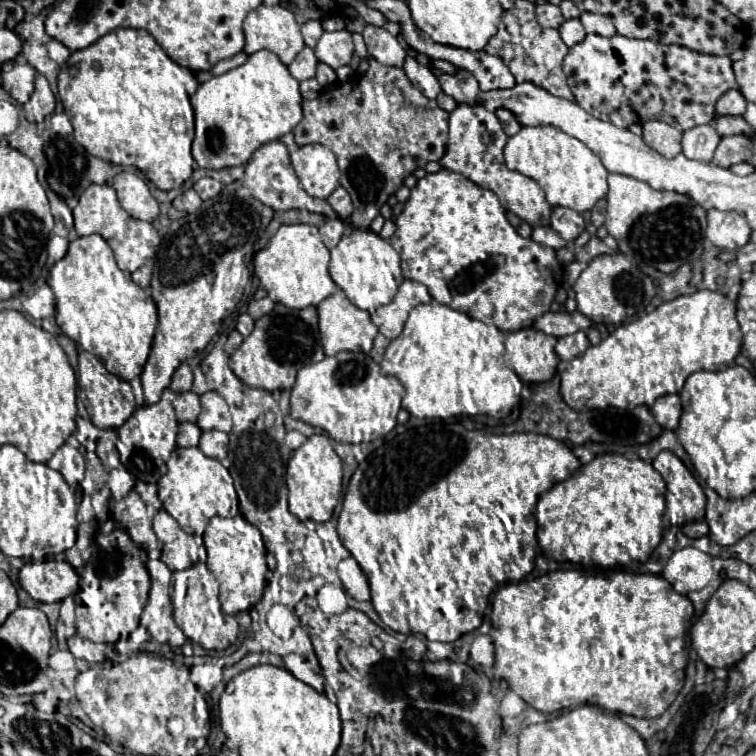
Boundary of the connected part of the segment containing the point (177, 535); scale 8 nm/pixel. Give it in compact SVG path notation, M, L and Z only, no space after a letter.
M163 508L155 514L153 520L153 530L159 540L161 548L161 560L175 572L175 570L185 570L191 566L191 556L189 556L189 544L191 544L191 534L183 532L181 526L173 516L169 516Z

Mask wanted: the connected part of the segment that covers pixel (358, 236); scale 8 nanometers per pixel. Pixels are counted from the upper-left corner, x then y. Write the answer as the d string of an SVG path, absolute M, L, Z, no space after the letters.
M347 230L343 234L341 242L331 250L329 274L333 282L347 294L351 304L367 312L375 312L379 306L389 304L403 282L399 254L387 240L371 230Z

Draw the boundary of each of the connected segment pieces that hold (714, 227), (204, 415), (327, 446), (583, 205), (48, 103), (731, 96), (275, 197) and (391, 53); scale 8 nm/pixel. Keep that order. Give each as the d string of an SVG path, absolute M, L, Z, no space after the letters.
M709 210L707 218L709 218L709 226L707 226L705 236L717 248L735 250L749 242L751 228L741 214Z
M207 392L201 396L201 414L197 424L201 430L231 430L229 406L217 392Z
M315 434L307 438L307 442L293 452L287 464L285 482L289 488L289 510L297 518L327 522L333 516L333 508L337 506L343 492L343 464L325 434Z
M523 126L505 146L505 162L511 170L517 170L533 178L545 192L551 206L565 206L577 212L591 210L597 200L607 196L609 172L601 164L599 156L581 140L567 136L555 126Z
M37 74L35 78L35 92L31 94L29 102L23 104L23 110L25 110L25 116L27 120L31 122L43 122L45 116L53 114L55 110L55 96L49 88L49 82L43 74Z
M729 90L717 100L715 114L717 116L741 116L745 112L745 104L747 100L743 98L739 90Z
M275 140L271 144L265 144L265 146L261 146L259 150L253 152L249 164L245 166L245 176L241 178L241 184L251 192L251 196L261 200L265 206L273 208L277 214L285 212L285 210L293 210L293 208L299 208L299 210L305 208L309 212L319 212L327 218L337 218L337 214L331 210L327 200L313 198L313 196L305 194L305 190L301 188L301 184L299 184L299 180L293 172L289 152L287 152L285 144L281 144L279 140Z
M365 26L363 38L365 38L369 54L377 62L381 62L385 66L397 66L397 68L401 68L405 64L407 52L399 44L399 40L393 34L389 34L385 28Z

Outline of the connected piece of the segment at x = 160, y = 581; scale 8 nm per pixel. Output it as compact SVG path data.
M147 560L147 570L151 574L151 592L141 614L141 626L145 626L157 642L169 646L187 644L187 636L173 620L173 604L169 598L172 571L161 560Z

